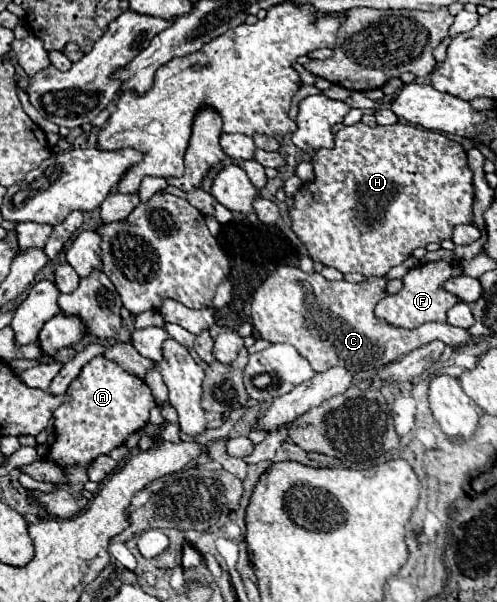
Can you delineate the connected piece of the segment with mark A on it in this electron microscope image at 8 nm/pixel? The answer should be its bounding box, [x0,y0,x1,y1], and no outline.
[29,356,155,518]

